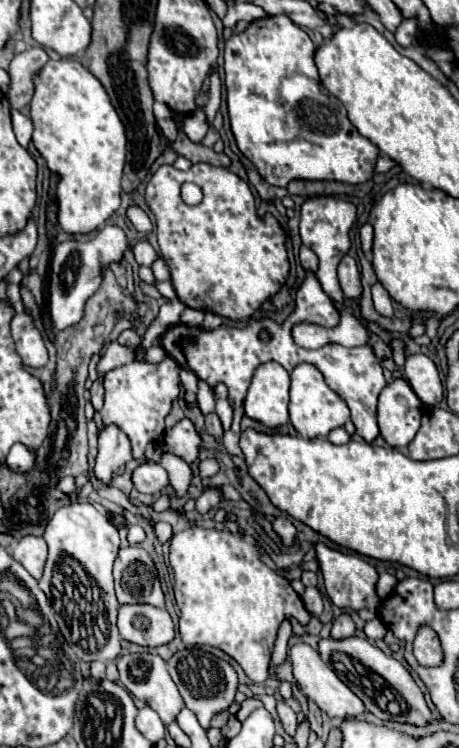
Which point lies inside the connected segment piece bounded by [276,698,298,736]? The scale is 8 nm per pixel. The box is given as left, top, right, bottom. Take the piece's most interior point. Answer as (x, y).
(287, 716)

